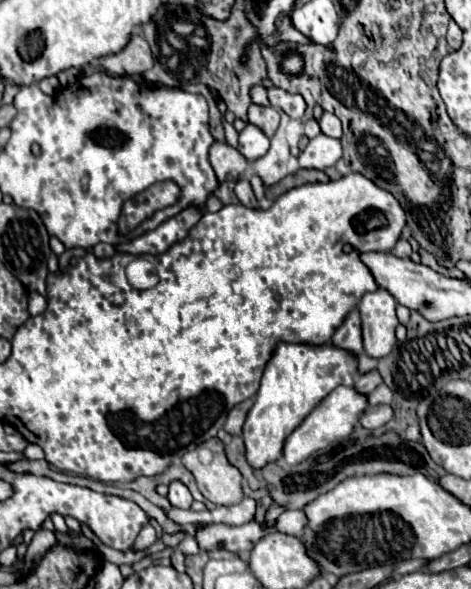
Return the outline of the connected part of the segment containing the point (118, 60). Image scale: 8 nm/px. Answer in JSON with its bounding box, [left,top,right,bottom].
[100,35,154,75]

